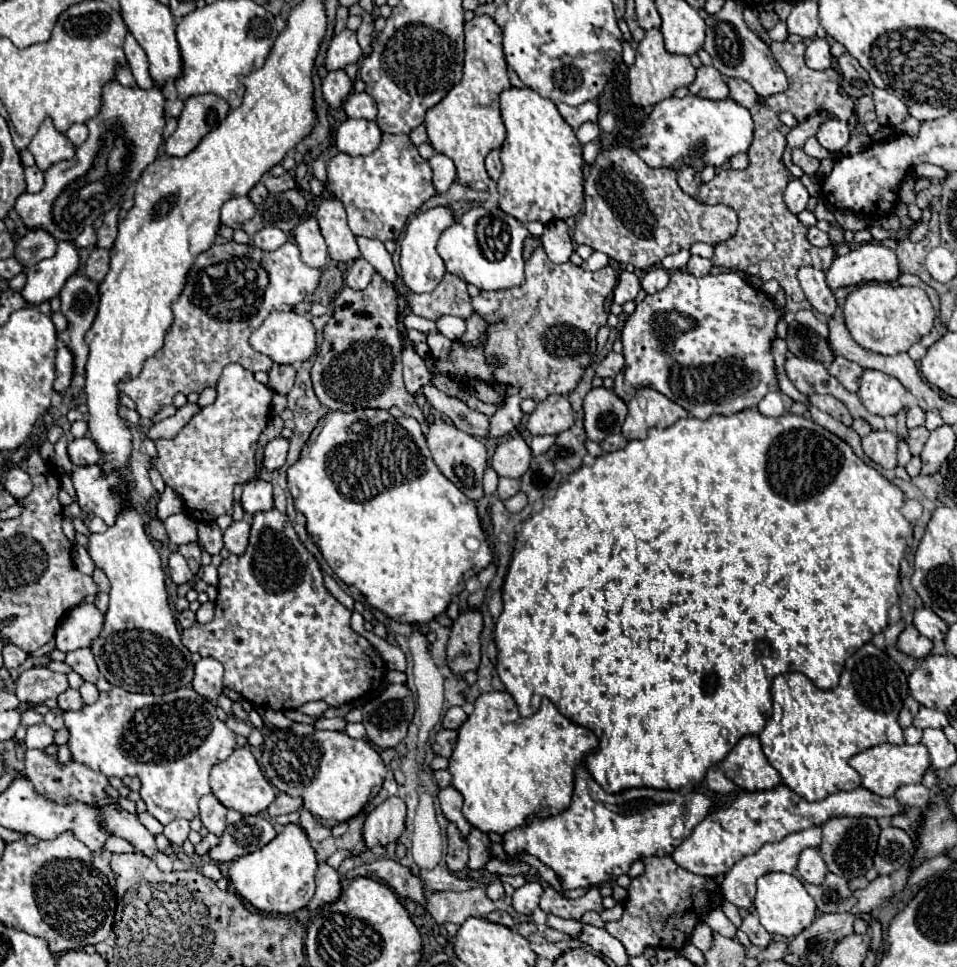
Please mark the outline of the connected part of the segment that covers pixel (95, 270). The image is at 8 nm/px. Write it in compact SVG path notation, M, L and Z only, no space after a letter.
M95 248L87 260L87 276L95 282L101 282L103 276L107 276L107 268L111 262L111 252L107 248Z

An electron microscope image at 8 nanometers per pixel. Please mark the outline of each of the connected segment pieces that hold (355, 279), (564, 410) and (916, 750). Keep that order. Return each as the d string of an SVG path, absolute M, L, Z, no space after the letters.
M359 258L359 260L355 260L353 268L349 270L349 274L347 274L347 278L345 278L345 284L347 284L347 288L363 290L363 288L367 288L367 284L371 282L371 276L373 276L373 274L375 274L375 268L373 268L367 260Z
M551 394L543 402L537 404L537 408L531 412L527 430L533 436L551 434L557 436L559 432L565 432L573 424L573 410L565 396Z
M879 744L873 746L869 750L863 750L859 754L855 754L849 760L849 766L853 766L859 776L861 776L861 786L875 792L877 796L893 796L897 792L899 786L903 784L913 784L913 782L921 782L925 770L931 766L929 760L929 752L923 744L901 744L901 746L893 746L893 744Z

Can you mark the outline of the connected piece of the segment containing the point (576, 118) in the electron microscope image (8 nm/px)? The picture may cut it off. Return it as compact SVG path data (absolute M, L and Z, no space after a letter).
M559 102L557 110L573 130L577 130L583 122L589 122L589 120L597 122L597 112L599 112L593 102L585 102L581 106L567 106L567 104Z

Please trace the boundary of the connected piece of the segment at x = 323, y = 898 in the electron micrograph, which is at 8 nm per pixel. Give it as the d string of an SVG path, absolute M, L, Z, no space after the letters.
M327 862L319 864L315 880L317 880L317 890L315 890L313 900L309 902L311 910L325 904L325 902L335 902L339 898L339 892L341 892L339 872L335 868L331 868Z

